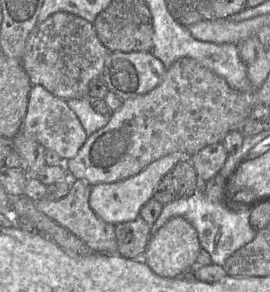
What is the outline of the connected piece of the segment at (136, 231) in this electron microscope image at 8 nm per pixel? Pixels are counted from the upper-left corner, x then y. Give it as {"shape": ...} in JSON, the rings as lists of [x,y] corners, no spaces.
{"shape":[[[138,216],[115,225],[117,253],[129,259],[142,259],[151,240],[151,225]]]}

